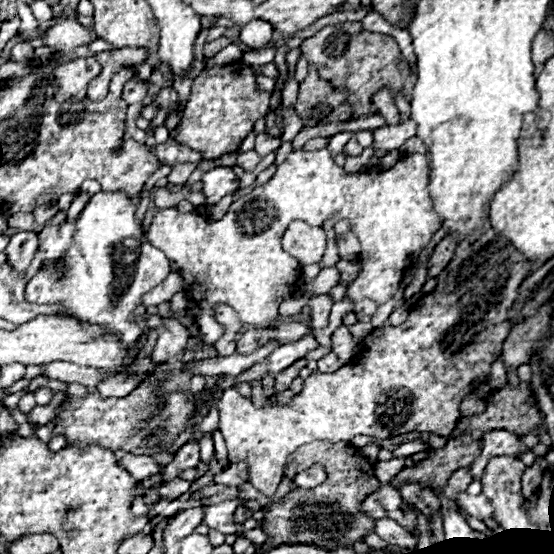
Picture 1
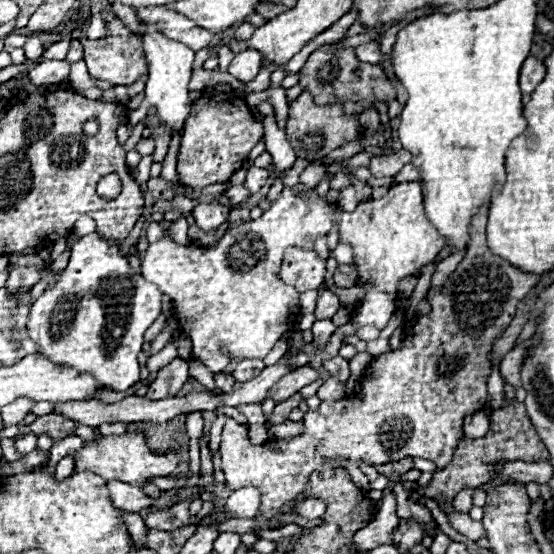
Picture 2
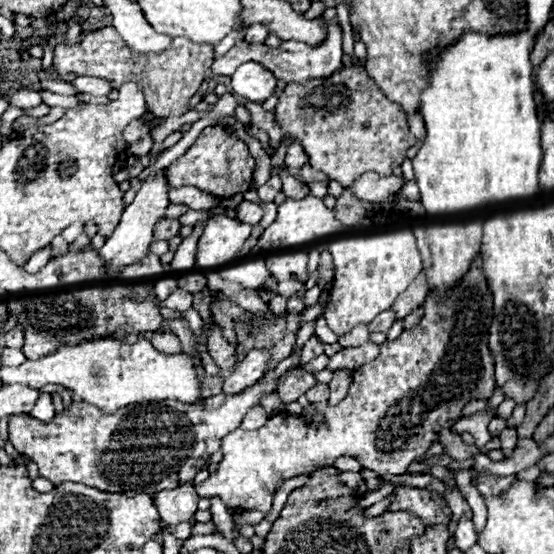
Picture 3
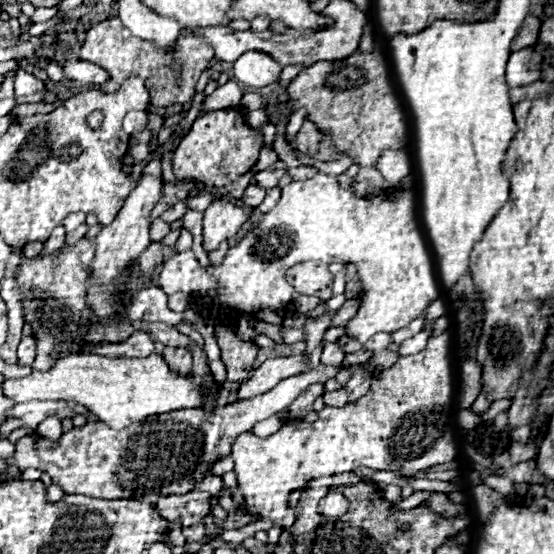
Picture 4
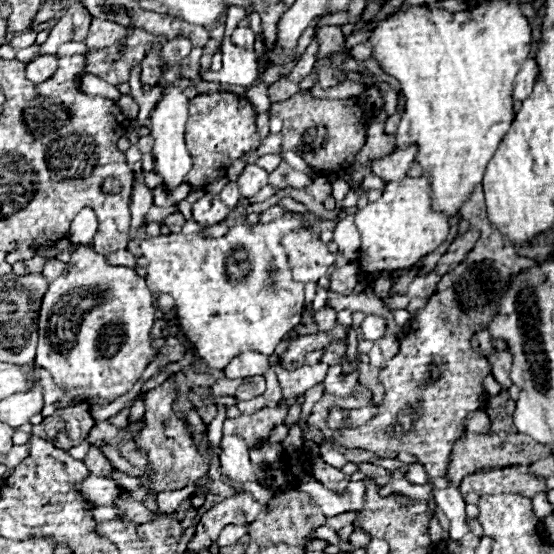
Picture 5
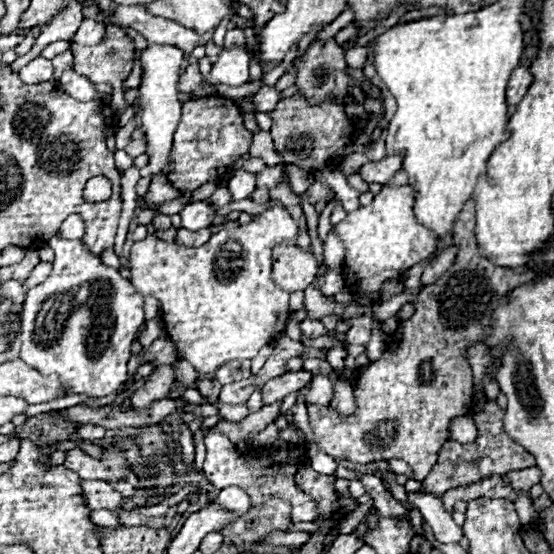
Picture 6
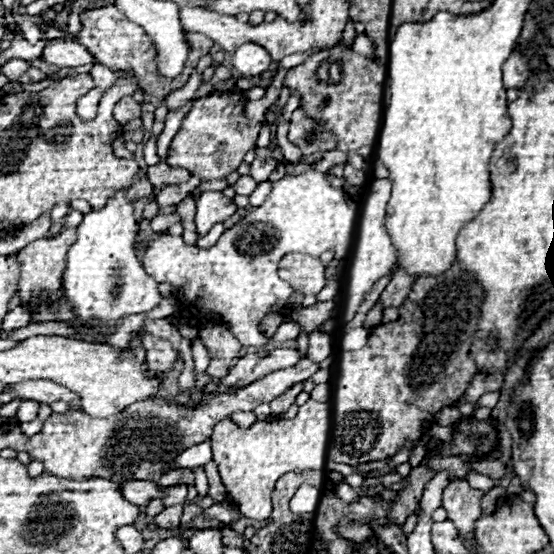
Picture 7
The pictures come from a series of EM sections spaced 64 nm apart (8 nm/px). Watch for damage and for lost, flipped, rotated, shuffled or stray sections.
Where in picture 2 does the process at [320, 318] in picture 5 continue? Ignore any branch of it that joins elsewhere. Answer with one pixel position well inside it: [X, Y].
[323, 329]

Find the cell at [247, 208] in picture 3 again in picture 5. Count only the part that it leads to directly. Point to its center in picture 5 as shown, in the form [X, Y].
[230, 195]

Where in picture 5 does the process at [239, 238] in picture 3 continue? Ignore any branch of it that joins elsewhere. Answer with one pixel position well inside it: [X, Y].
[209, 210]

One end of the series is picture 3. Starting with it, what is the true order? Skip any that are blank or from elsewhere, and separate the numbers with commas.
3, 4, 7, 1, 2, 6, 5

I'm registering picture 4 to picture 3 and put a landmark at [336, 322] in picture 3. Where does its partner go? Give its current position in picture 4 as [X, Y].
[355, 334]

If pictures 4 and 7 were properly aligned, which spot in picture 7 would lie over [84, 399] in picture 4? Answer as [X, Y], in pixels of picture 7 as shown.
[65, 382]

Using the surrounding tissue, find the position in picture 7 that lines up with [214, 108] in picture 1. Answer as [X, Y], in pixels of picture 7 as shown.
[208, 131]

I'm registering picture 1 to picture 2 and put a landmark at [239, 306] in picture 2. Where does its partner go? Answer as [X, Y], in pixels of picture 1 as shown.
[243, 273]

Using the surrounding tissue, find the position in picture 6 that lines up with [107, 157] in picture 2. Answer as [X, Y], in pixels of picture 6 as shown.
[96, 159]

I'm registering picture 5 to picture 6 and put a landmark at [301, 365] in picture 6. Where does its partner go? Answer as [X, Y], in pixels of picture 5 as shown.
[315, 360]

